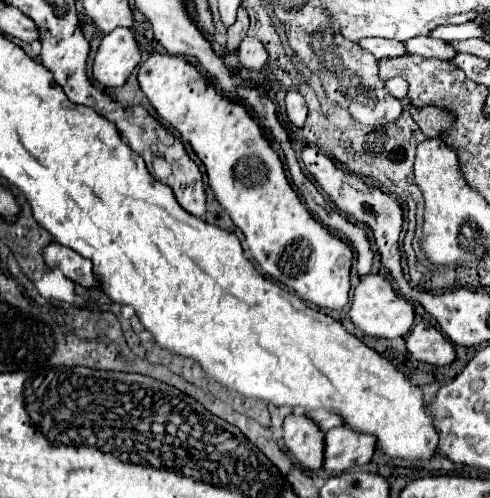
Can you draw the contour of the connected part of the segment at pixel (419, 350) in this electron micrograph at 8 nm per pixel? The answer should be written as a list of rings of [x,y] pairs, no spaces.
[[[419,322],[411,330],[407,338],[407,350],[415,360],[435,364],[435,366],[447,366],[455,360],[453,344],[449,344],[441,336],[441,332],[427,322]]]

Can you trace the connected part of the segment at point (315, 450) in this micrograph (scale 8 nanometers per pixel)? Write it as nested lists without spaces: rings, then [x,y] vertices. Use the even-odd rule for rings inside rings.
[[[289,414],[285,418],[285,424],[283,424],[283,440],[285,440],[285,446],[291,450],[291,454],[305,468],[317,470],[317,468],[323,466],[323,432],[321,432],[321,428],[313,420],[307,420],[307,414]]]

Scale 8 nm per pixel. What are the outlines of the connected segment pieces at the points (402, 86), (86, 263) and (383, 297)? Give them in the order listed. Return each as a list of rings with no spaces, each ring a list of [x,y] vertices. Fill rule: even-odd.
[[[395,76],[395,78],[391,78],[391,80],[387,82],[387,90],[389,90],[395,98],[403,100],[403,98],[407,96],[407,80],[403,80],[401,76]]]
[[[57,242],[49,244],[45,248],[45,262],[49,268],[61,270],[69,280],[81,284],[83,288],[99,288],[101,286],[99,278],[93,274],[91,260],[79,256],[77,252],[73,252],[67,246],[61,246]]]
[[[369,274],[365,276],[359,286],[355,288],[355,296],[353,296],[353,304],[351,304],[351,312],[349,312],[353,324],[369,334],[369,336],[377,336],[377,338],[399,338],[405,336],[415,320],[415,308],[413,304],[403,298],[399,292],[393,290],[391,282],[381,276],[381,274]]]

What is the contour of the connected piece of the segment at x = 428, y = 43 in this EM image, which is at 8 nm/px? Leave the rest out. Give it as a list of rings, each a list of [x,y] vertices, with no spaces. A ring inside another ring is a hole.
[[[419,36],[419,38],[411,38],[405,42],[407,52],[409,54],[417,54],[423,58],[441,58],[441,60],[453,60],[453,56],[457,54],[455,48],[445,42],[445,40],[433,40],[427,36]]]

